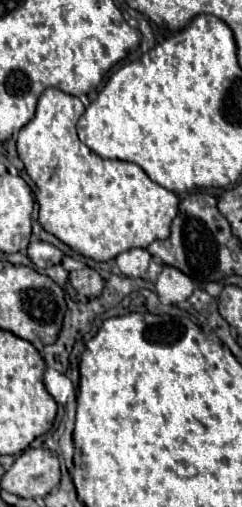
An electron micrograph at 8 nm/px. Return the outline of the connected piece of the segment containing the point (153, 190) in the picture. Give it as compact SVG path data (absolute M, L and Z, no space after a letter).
M46 89L36 107L34 119L24 125L18 133L18 155L24 161L26 173L38 187L38 221L44 231L58 237L72 251L90 257L94 261L110 261L122 251L142 247L146 249L156 239L166 239L170 235L170 223L178 213L178 197L150 181L150 177L134 163L102 159L94 151L90 151L76 135L76 123L84 113L84 105L78 97L68 95L60 89Z

